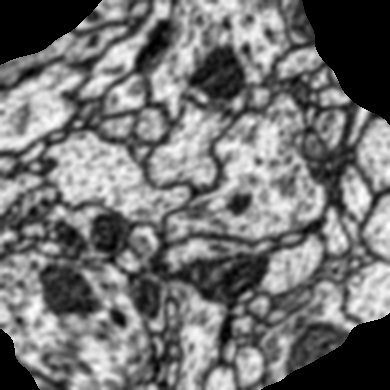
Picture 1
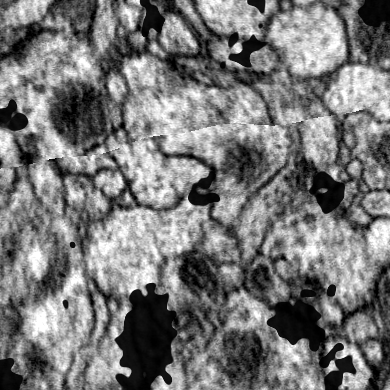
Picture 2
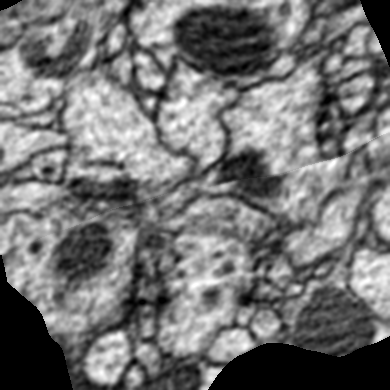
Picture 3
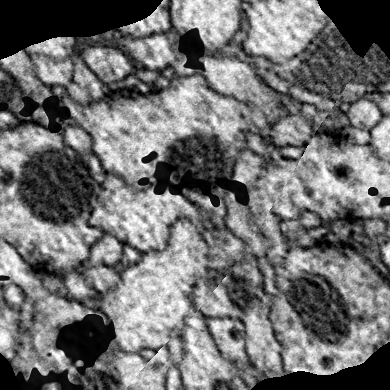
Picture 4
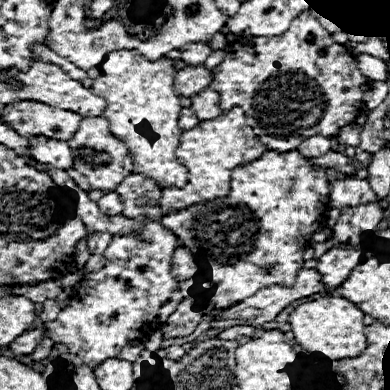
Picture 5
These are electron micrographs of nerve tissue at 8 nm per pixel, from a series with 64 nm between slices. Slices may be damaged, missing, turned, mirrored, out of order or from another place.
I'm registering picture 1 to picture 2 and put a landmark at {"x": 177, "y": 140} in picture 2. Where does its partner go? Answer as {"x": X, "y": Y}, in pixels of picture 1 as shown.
{"x": 231, "y": 149}

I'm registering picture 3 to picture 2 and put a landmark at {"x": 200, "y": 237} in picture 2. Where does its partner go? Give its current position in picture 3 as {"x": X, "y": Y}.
{"x": 152, "y": 188}

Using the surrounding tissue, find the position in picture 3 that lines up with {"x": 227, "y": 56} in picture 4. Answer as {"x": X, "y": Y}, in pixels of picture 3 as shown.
{"x": 355, "y": 224}

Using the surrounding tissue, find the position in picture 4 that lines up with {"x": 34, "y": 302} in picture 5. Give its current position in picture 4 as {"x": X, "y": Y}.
{"x": 380, "y": 248}

